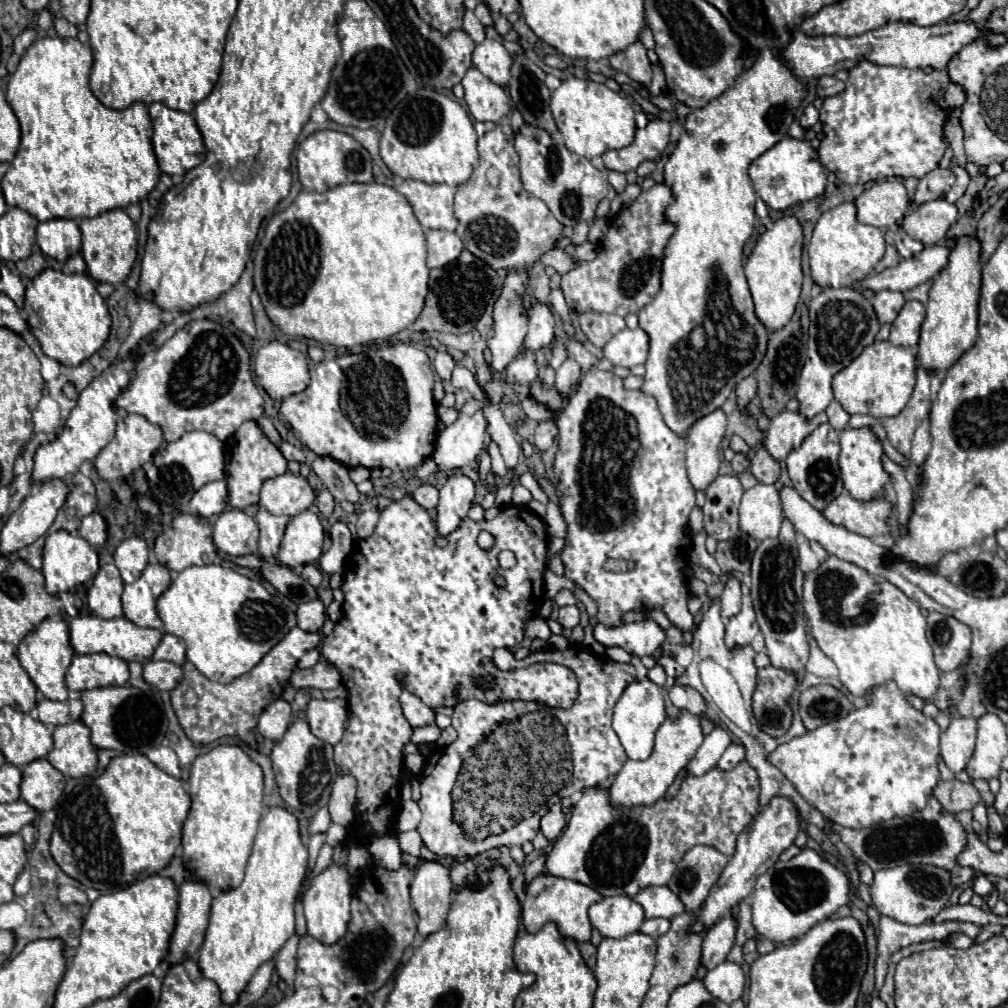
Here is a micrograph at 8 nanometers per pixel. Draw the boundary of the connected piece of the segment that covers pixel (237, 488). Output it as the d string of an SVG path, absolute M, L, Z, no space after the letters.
M250 420L244 422L226 442L226 484L228 484L228 498L232 508L246 508L258 502L258 492L264 480L284 474L288 470L288 462L282 452L266 438L260 426Z

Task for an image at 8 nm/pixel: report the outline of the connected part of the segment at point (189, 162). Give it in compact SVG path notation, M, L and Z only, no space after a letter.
M154 102L148 106L150 110L150 118L152 118L152 126L154 126L154 136L152 136L152 144L154 144L154 152L160 164L160 170L164 174L180 174L184 176L188 170L192 170L194 166L198 166L204 160L204 142L202 142L202 134L196 128L196 122L192 118L192 114L180 112L180 110L172 110L160 102Z

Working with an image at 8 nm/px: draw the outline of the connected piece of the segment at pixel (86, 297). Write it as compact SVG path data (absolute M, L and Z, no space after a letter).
M52 268L42 270L36 278L28 282L26 294L24 294L24 312L26 312L28 328L32 336L38 340L42 352L64 366L78 366L82 360L90 358L98 348L102 348L112 324L108 306L104 298L96 292L96 282L90 280L88 274L64 274Z

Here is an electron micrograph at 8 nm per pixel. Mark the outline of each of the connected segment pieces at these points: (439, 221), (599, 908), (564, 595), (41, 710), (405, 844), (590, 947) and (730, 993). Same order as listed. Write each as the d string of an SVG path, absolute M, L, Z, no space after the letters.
M404 180L394 188L408 200L422 228L456 230L458 222L454 216L454 194L456 194L454 186Z
M624 894L608 896L602 902L592 904L588 914L592 926L598 928L604 938L624 938L638 932L644 920L644 908Z
M560 590L560 592L556 594L555 602L558 606L576 604L580 610L584 609L584 607L580 606L578 599L570 592L570 590Z
M40 700L38 706L38 720L46 726L58 726L58 724L70 724L80 720L82 716L82 702L80 700L66 700L66 702L54 702L54 700Z
M404 832L400 834L400 848L406 852L406 854L412 854L412 856L420 856L420 848L422 848L422 838L418 836L418 832Z
M584 942L580 944L580 954L586 960L586 964L592 968L596 964L596 946L592 942Z
M722 962L716 968L708 970L708 974L704 976L704 986L714 998L720 998L722 1002L732 1004L734 1000L742 996L746 978L744 978L740 964Z

